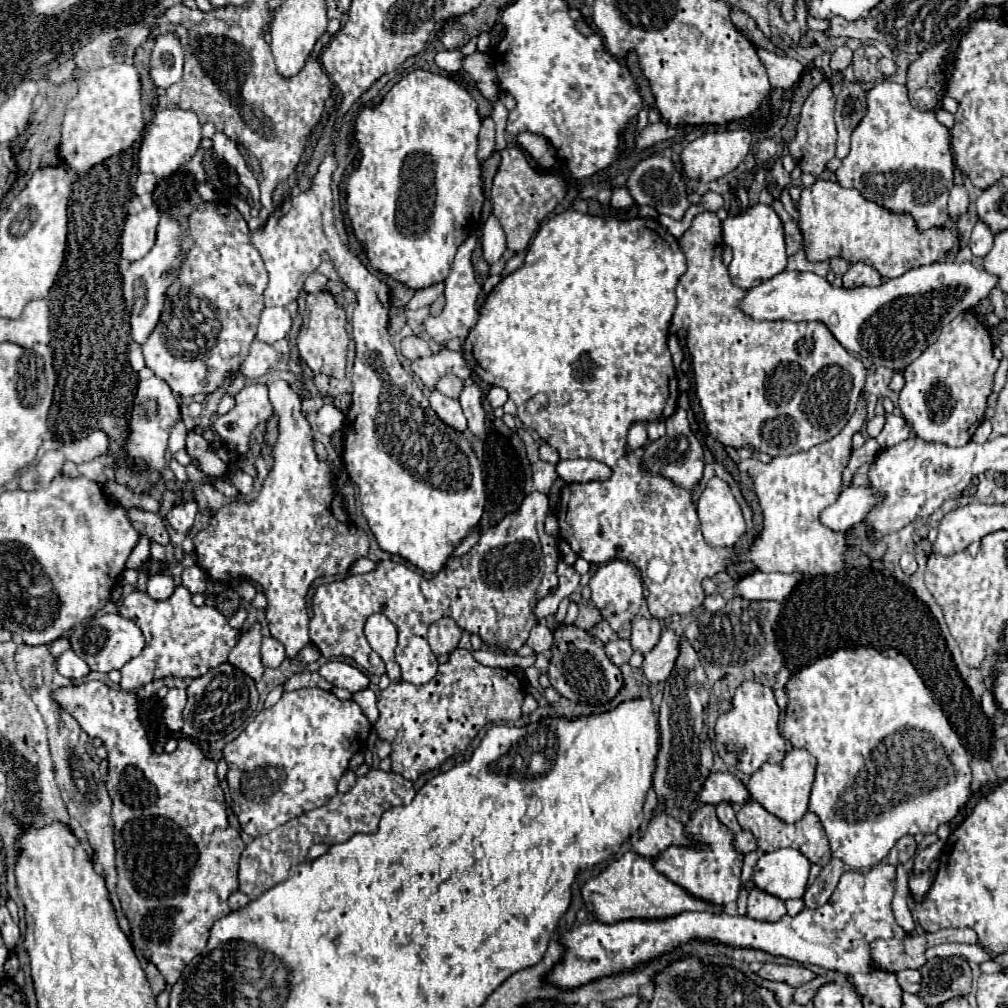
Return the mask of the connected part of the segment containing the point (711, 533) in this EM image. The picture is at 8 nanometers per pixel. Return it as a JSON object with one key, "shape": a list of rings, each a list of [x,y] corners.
{"shape":[[[712,477],[698,501],[698,517],[710,547],[734,547],[746,533],[746,523],[730,487]]]}

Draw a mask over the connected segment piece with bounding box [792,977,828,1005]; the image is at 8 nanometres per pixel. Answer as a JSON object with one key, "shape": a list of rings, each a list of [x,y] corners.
{"shape":[[[816,977],[814,981],[800,985],[800,987],[794,991],[792,1001],[796,1001],[798,1005],[806,1005],[806,1003],[814,997],[814,993],[818,991],[818,987],[820,987],[820,985],[824,985],[824,983],[828,983],[828,979],[824,979],[824,977]]]}

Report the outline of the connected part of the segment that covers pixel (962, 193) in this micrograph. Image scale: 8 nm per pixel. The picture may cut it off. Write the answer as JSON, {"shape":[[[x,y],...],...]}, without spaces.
{"shape":[[[954,185],[950,191],[950,201],[948,201],[948,213],[956,221],[962,213],[968,211],[968,191],[964,185]]]}

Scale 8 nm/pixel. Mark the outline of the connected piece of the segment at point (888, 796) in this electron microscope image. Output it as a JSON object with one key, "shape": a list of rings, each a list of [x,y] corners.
{"shape":[[[840,647],[830,653],[830,657],[822,657],[806,669],[800,669],[794,673],[788,683],[786,683],[786,695],[788,695],[788,707],[786,715],[782,721],[782,735],[792,743],[792,747],[806,749],[810,755],[816,757],[816,781],[812,785],[810,793],[810,811],[814,811],[820,817],[822,827],[826,829],[826,835],[830,839],[832,855],[842,859],[846,865],[854,869],[862,867],[872,867],[878,865],[888,851],[894,847],[894,843],[904,837],[904,835],[926,835],[926,833],[936,833],[940,823],[950,823],[958,809],[966,805],[970,799],[970,781],[972,781],[972,771],[970,771],[970,755],[960,743],[958,735],[954,729],[950,729],[950,723],[946,721],[946,715],[938,705],[934,705],[934,699],[930,697],[930,689],[926,689],[922,677],[914,669],[914,665],[902,657],[902,654],[896,650],[892,655],[884,655],[883,651],[876,651],[874,647]]]}

